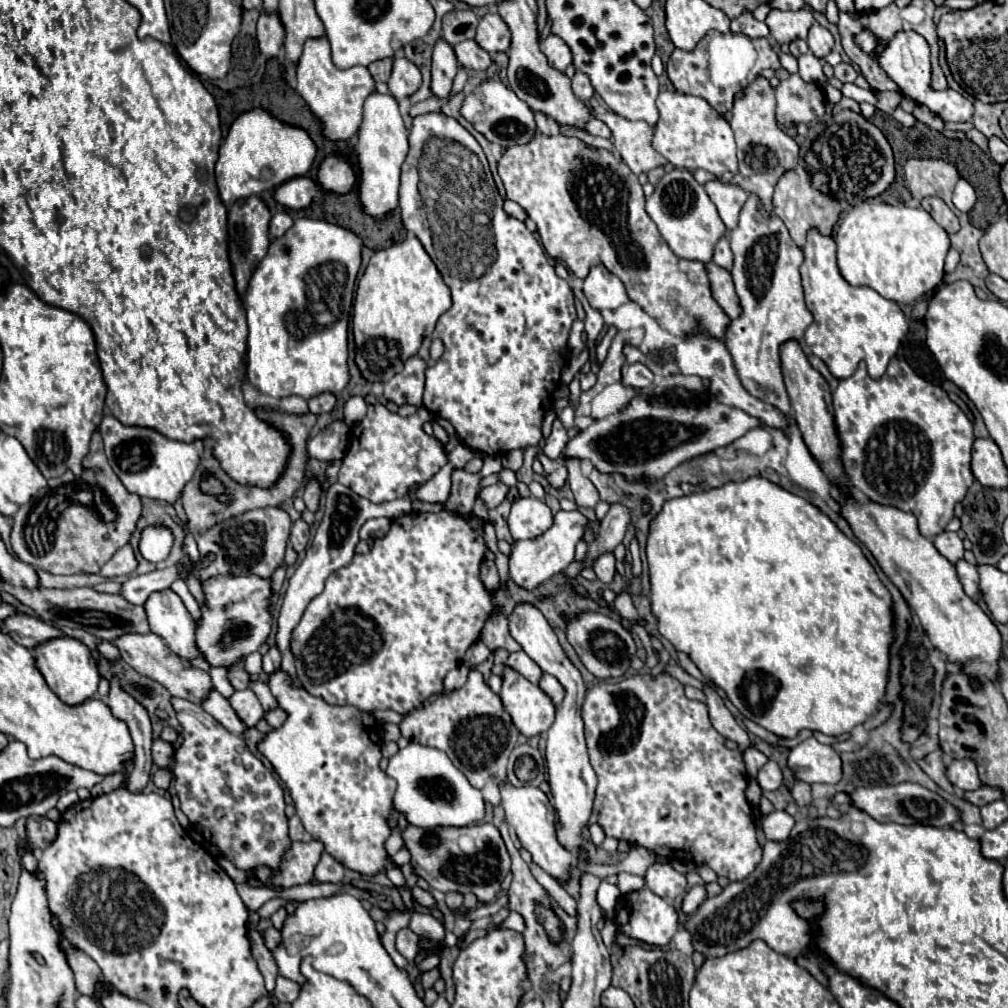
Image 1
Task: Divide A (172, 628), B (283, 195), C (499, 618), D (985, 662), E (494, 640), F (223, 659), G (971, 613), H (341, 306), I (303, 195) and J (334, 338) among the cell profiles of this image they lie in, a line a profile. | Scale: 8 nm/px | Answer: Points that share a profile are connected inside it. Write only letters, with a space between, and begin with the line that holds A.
A
B I
C E
D G
F
H J

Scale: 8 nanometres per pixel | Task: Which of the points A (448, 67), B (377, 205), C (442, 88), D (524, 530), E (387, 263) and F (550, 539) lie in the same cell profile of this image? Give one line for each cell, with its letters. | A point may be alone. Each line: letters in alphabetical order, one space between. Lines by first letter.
A C
B
D
E
F

